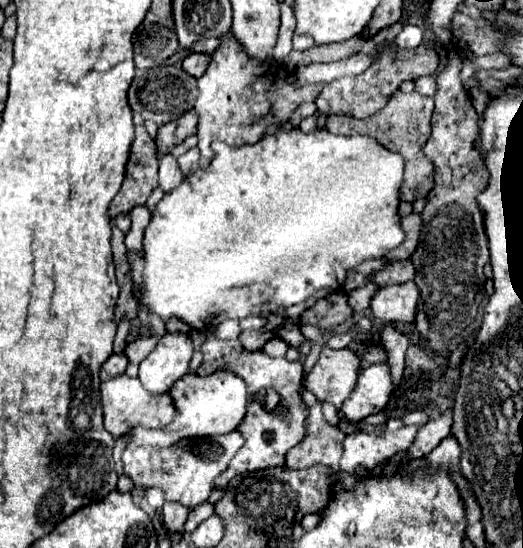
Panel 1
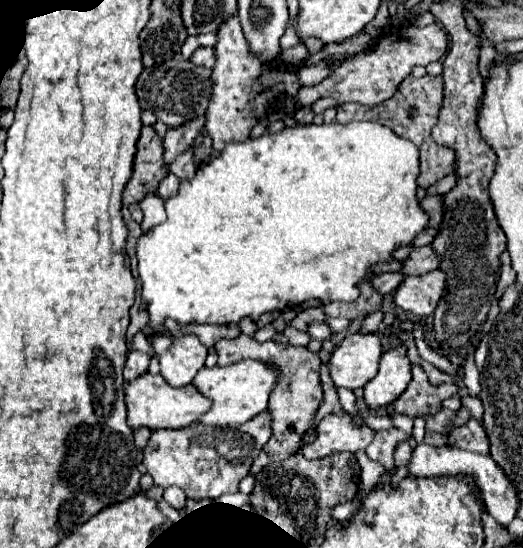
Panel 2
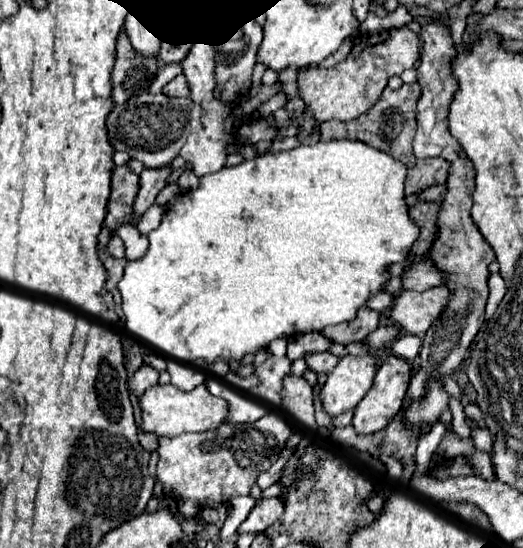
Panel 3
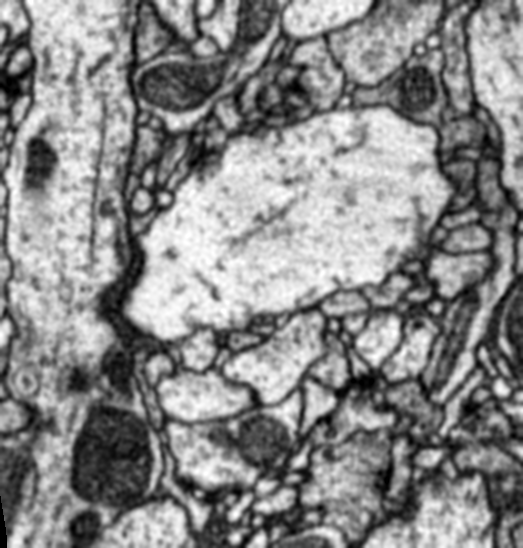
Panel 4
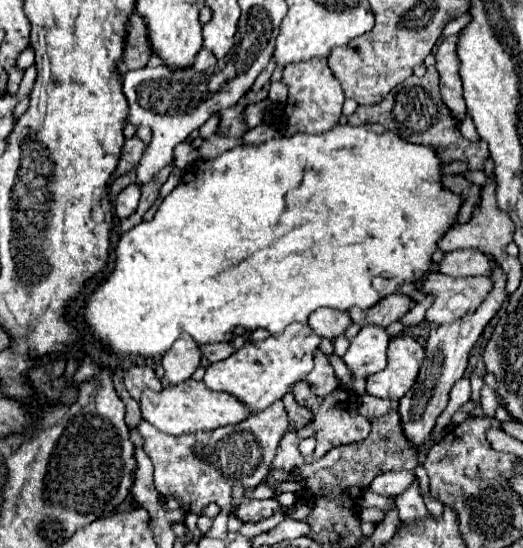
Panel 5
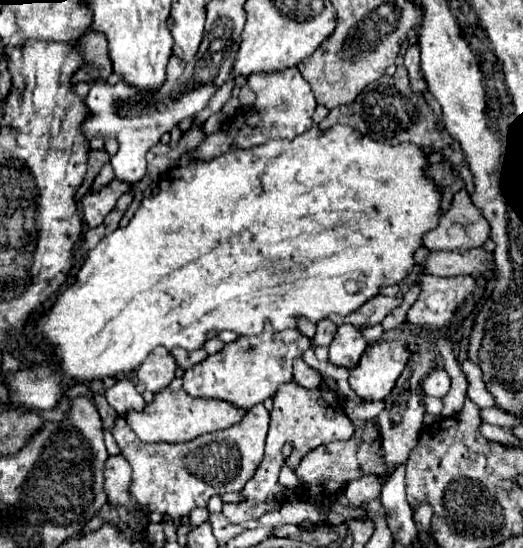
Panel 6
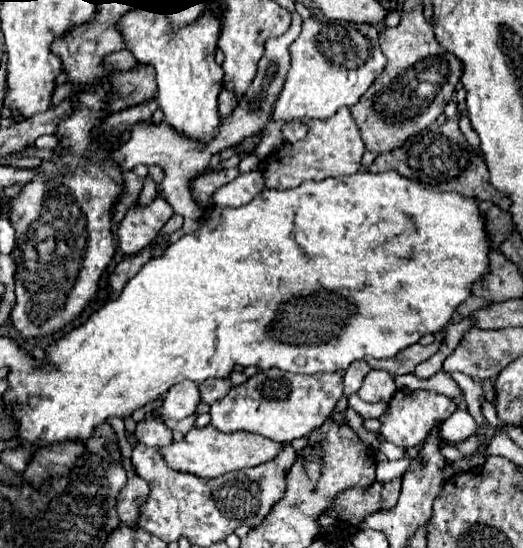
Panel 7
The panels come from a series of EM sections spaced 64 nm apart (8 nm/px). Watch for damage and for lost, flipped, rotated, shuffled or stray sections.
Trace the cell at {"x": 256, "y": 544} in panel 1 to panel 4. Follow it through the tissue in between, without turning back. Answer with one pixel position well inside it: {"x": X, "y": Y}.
{"x": 346, "y": 482}

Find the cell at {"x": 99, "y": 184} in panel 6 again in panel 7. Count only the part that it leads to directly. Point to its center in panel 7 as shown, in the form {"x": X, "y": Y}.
{"x": 149, "y": 192}

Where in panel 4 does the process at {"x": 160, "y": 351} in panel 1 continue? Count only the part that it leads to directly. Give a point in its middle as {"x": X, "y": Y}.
{"x": 199, "y": 353}

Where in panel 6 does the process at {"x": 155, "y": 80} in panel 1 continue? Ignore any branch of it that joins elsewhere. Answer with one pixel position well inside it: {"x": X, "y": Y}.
{"x": 139, "y": 120}

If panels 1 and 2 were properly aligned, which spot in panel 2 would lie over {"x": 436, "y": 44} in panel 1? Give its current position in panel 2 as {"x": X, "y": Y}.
{"x": 445, "y": 30}

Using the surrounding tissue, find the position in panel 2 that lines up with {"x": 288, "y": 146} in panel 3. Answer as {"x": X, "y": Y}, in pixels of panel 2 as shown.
{"x": 308, "y": 125}

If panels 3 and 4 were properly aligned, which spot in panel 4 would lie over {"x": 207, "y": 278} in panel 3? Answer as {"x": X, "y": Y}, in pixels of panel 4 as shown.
{"x": 232, "y": 239}

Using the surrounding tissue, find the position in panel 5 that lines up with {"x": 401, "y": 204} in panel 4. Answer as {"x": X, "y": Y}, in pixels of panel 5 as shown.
{"x": 390, "y": 224}

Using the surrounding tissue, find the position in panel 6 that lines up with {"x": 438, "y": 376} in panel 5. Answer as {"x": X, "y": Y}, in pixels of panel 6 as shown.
{"x": 416, "y": 376}

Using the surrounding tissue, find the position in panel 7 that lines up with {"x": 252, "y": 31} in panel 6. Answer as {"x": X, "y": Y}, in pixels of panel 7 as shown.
{"x": 303, "y": 70}

